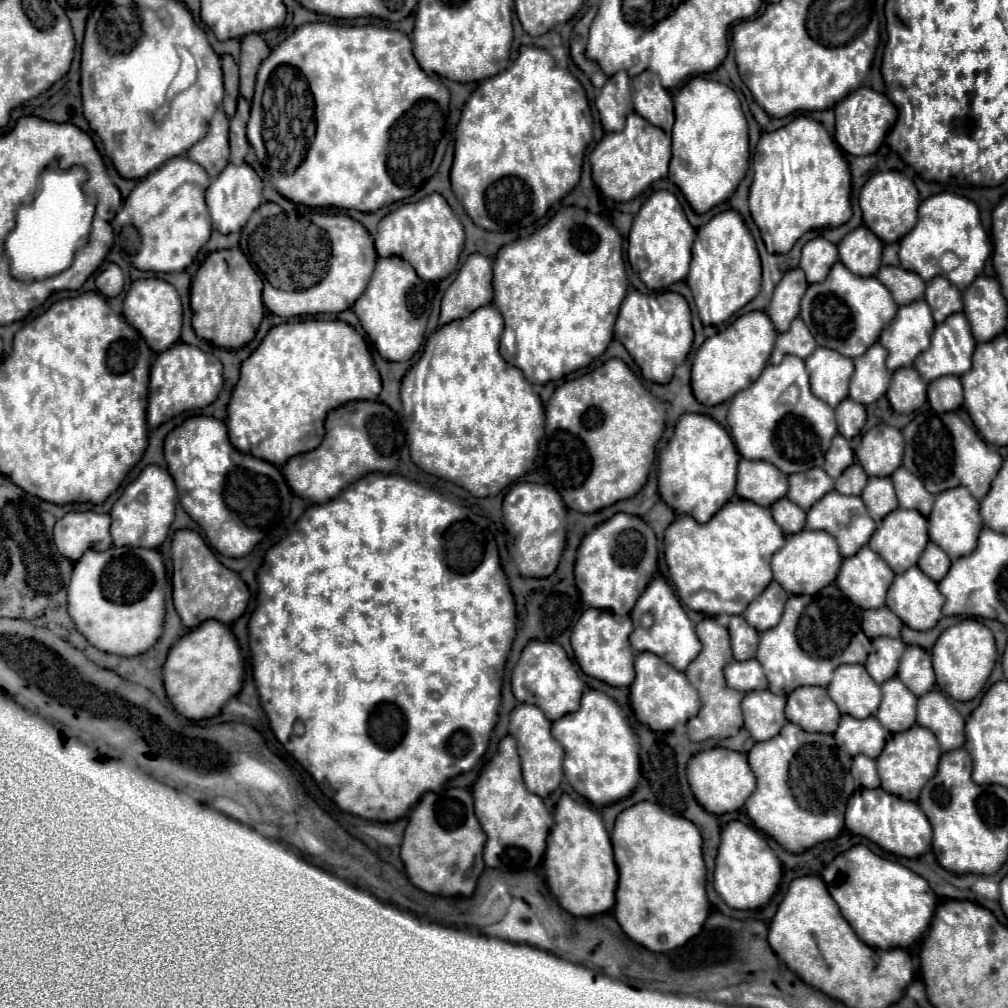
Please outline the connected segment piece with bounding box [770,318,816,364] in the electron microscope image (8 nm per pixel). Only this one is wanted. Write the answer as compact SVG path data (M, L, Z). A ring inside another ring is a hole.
M796 318L788 332L778 334L776 348L770 356L770 364L780 364L784 354L792 354L792 356L798 356L798 358L808 358L814 352L814 348L816 348L814 336L806 328L806 324L800 318Z

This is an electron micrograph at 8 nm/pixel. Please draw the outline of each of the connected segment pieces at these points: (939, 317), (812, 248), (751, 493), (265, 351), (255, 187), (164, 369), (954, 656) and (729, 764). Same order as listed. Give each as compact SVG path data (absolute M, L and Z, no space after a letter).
M936 276L928 282L926 302L932 308L936 324L942 324L942 320L946 320L946 316L954 312L962 312L962 294L944 276Z
M814 238L806 242L806 246L802 248L800 268L806 272L806 280L810 284L822 282L836 262L838 262L838 246L828 242L826 238Z
M740 458L736 494L744 500L768 508L770 504L774 504L774 500L786 496L786 480L788 476L778 472L774 464Z
M306 320L306 322L294 322L294 324L280 324L280 326L274 326L266 334L266 338L258 346L258 350L248 360L242 362L240 380L238 380L234 392L232 392L230 402L228 402L228 418L226 418L228 436L230 436L230 442L234 444L234 448L238 448L240 452L252 454L252 456L262 458L262 460L266 460L270 464L276 464L276 466L284 466L286 460L290 460L292 456L298 456L298 454L304 454L304 452L310 452L310 450L318 448L318 444L322 442L322 436L326 434L324 422L326 422L326 414L330 410L340 408L348 402L356 402L356 400L376 400L378 394L380 394L380 374L372 364L372 356L368 352L368 346L366 346L364 338L352 326L348 326L342 320Z
M228 164L206 190L206 204L212 216L212 226L220 234L240 232L248 222L250 214L262 204L262 180L248 164Z
M178 342L166 352L160 352L150 372L150 396L148 396L148 426L158 428L172 420L176 414L196 410L212 404L224 386L222 364L216 356L202 352L196 346Z
M962 620L958 624L946 628L940 634L940 638L936 640L934 650L932 650L932 660L934 660L936 684L940 686L940 690L954 700L968 702L982 692L982 688L996 664L994 634L986 624L982 624L978 620Z
M710 748L698 752L688 762L688 784L700 802L700 806L710 814L726 814L736 812L744 806L750 792L754 792L754 774L750 772L746 754L726 750L726 748Z

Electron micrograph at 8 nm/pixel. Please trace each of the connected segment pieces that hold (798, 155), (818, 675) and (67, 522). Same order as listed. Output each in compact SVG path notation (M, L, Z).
M796 116L780 130L760 138L752 160L754 182L750 186L750 212L768 252L788 254L808 230L842 226L852 218L850 168L846 156L826 128L806 116Z
M834 586L814 596L790 596L776 628L760 634L756 660L762 664L774 694L790 694L798 686L828 686L840 664L864 664L868 642L862 634L854 606Z
M68 512L54 526L54 544L56 544L58 552L64 558L76 562L90 548L98 550L98 552L104 552L106 548L112 546L112 538L110 538L108 528L110 528L110 516L108 514L98 514L98 512Z

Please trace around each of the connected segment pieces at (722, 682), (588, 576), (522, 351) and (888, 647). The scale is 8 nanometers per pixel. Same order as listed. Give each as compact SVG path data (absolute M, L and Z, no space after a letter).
M704 618L702 622L696 624L696 636L702 642L702 652L686 668L686 676L694 684L694 688L698 690L700 700L702 700L702 708L700 708L698 716L688 720L688 724L686 724L688 736L690 736L692 742L704 742L704 740L710 740L710 738L722 740L722 738L728 738L728 736L736 736L742 728L740 702L742 702L744 694L730 688L726 684L726 678L724 678L724 666L734 660L728 630L724 626L720 626L716 620Z
M616 514L610 520L598 524L592 532L588 532L578 548L576 556L576 586L580 590L582 600L592 608L610 610L614 614L630 614L638 596L648 586L650 578L656 572L656 536L652 528L638 516Z
M576 206L564 208L532 236L502 246L494 258L494 306L502 312L506 322L500 340L502 358L520 368L532 384L546 384L588 366L612 340L614 322L626 296L626 288L628 278L624 270L620 232L600 214Z
M874 638L872 640L872 652L868 656L866 670L876 680L876 684L882 684L896 676L898 662L904 650L906 650L906 644L900 638Z

